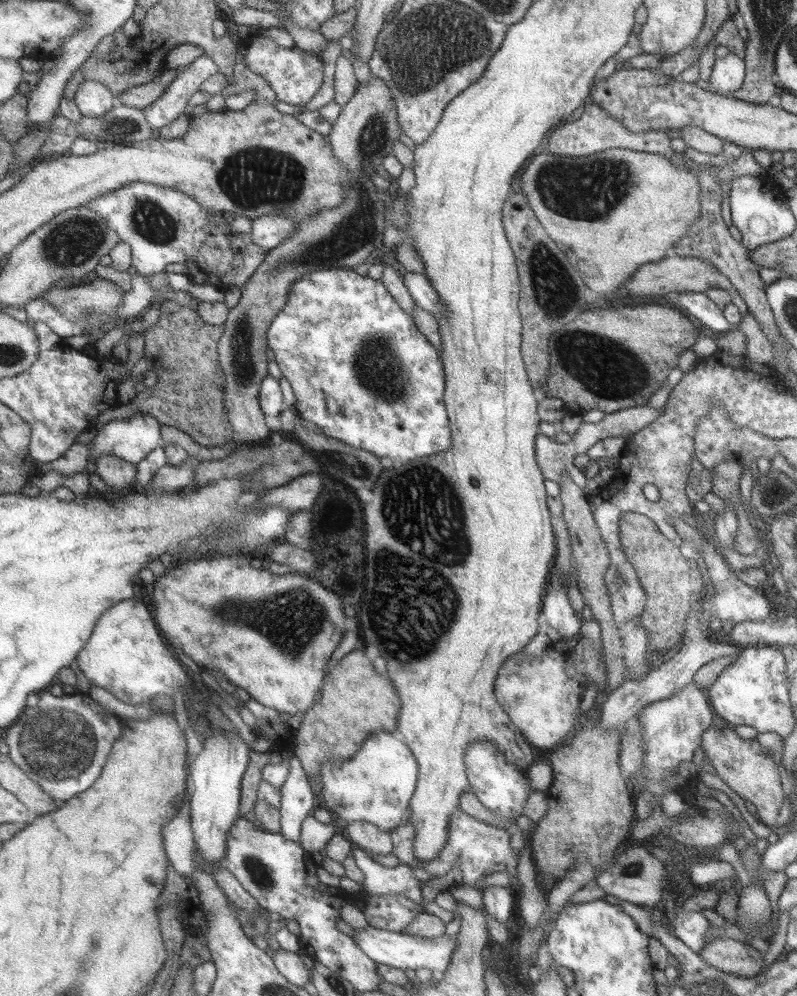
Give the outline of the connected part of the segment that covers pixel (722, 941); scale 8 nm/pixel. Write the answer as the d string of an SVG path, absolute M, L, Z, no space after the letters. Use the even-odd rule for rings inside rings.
M729 938L712 939L699 952L712 966L726 974L750 978L760 973L764 954L747 943Z

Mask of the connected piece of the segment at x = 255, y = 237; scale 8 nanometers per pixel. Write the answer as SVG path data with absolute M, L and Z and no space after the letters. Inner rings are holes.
M280 213L255 218L250 232L252 242L267 251L275 249L295 233L297 223L300 222Z

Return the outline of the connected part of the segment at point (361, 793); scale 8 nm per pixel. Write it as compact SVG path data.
M378 730L367 736L367 740L363 742L362 748L354 757L350 757L346 762L340 761L338 764L336 762L324 764L323 772L320 773L320 782L322 784L319 796L334 817L344 819L347 824L365 821L384 832L390 832L409 823L411 799L418 789L419 763L411 747L399 735Z

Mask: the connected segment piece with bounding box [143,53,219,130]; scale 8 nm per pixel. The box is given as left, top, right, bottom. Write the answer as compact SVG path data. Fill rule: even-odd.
M205 53L178 73L156 103L143 109L153 130L161 129L183 116L184 108L192 95L201 90L204 81L218 72L219 67L214 59Z

